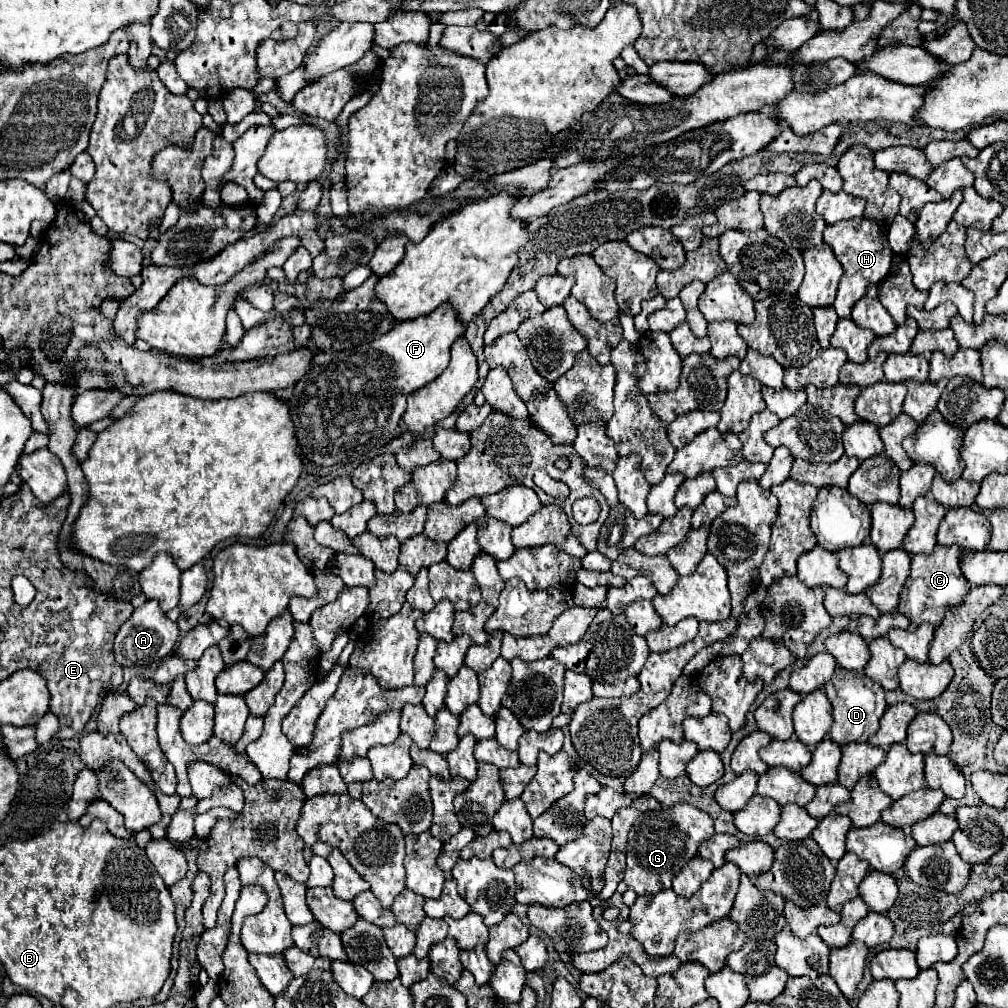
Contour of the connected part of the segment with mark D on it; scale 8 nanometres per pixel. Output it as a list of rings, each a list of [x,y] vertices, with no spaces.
[[[836,667],[832,679],[824,685],[824,691],[826,691],[826,695],[834,707],[832,709],[834,721],[826,733],[828,739],[836,741],[838,745],[846,745],[852,741],[858,741],[858,743],[868,741],[872,735],[878,733],[878,727],[880,727],[878,721],[886,711],[886,701],[884,701],[884,689],[876,681]]]

